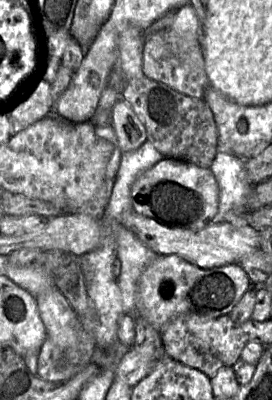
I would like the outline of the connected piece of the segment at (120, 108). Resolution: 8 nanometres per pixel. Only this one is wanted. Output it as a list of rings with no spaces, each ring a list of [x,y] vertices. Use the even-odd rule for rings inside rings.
[[[120,99],[111,110],[111,127],[121,153],[135,151],[147,141],[144,124],[124,100]]]

